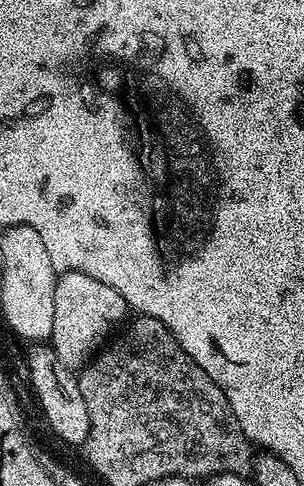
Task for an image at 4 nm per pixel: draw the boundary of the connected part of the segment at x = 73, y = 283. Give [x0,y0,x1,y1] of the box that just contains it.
[48,272,127,370]

